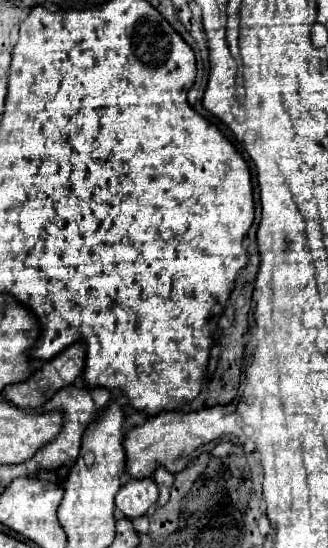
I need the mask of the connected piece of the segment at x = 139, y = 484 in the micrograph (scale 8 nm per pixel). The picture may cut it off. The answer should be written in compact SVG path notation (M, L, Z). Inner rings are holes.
M152 477L144 479L130 479L116 495L116 507L128 519L136 519L146 515L148 509L156 503L158 489Z

